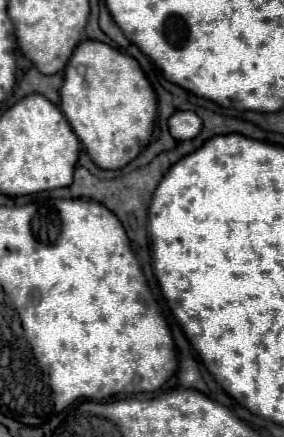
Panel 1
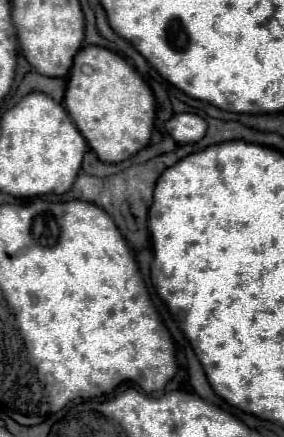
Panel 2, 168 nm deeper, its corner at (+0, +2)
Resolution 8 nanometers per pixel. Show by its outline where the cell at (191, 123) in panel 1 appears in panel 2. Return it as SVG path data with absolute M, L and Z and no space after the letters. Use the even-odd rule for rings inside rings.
M176 114L166 122L166 132L178 144L194 144L206 134L206 122L196 114Z

